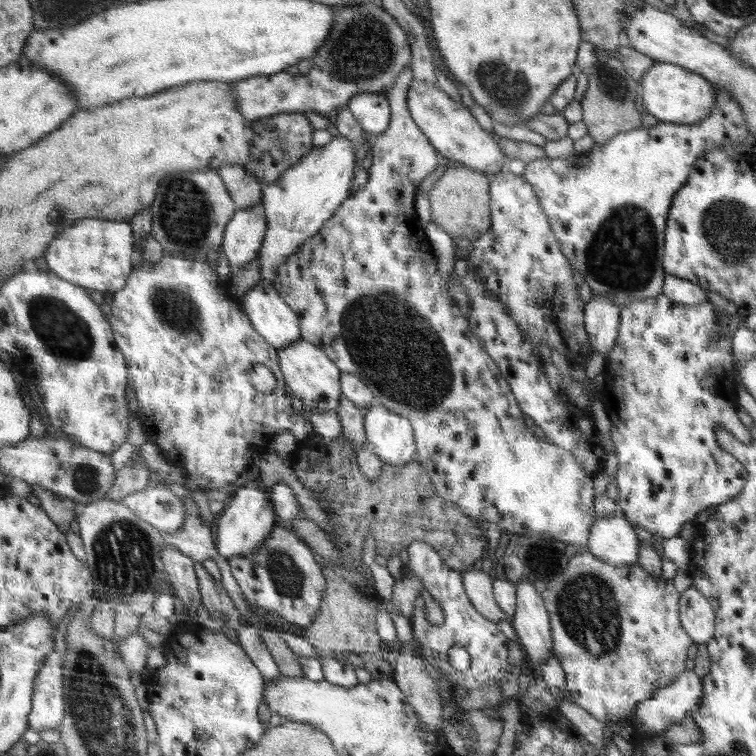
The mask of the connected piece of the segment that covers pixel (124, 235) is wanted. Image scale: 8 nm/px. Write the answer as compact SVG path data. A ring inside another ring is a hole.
M82 219L80 224L64 230L52 248L47 248L44 260L50 271L62 280L72 281L89 290L112 294L122 290L134 270L135 241L129 222L118 220Z

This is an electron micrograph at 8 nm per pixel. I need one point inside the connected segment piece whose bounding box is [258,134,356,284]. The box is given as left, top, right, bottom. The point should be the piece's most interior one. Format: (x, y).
(297, 207)

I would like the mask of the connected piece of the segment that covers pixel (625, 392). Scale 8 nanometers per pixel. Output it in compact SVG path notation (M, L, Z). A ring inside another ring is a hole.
M660 295L620 310L615 347L607 354L605 370L600 377L604 400L614 406L611 438L620 464L616 475L620 490L618 514L643 526L652 535L669 539L675 537L688 520L694 520L698 512L738 497L748 478L742 463L719 447L714 433L716 428L724 428L744 445L754 440L736 414L733 332L728 330L728 317L711 302L700 306L680 305Z

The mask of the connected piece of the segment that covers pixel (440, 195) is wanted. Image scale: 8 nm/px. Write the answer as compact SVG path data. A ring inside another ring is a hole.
M448 165L447 170L438 179L428 194L430 199L431 222L442 228L452 239L460 238L472 242L479 240L484 232L491 229L491 184L492 175L476 172L470 168L453 168Z

